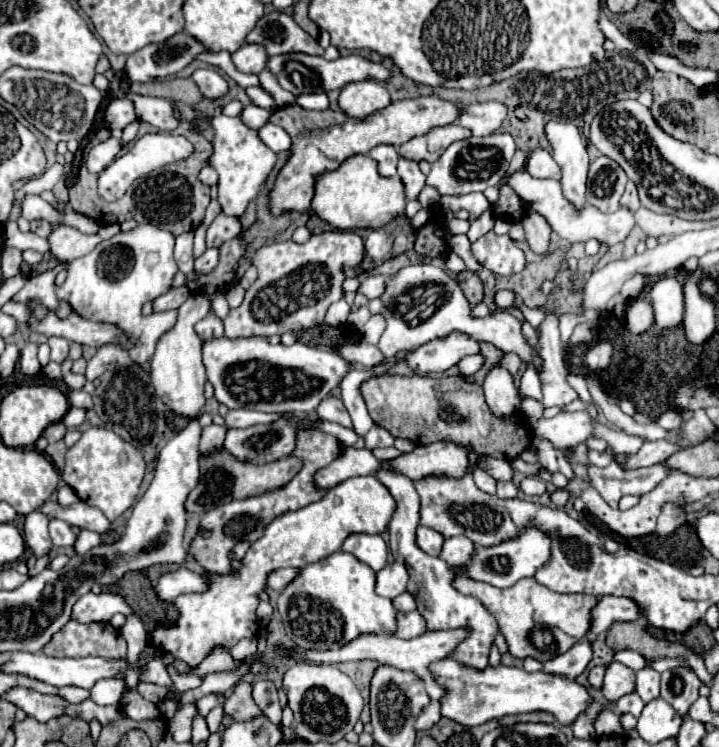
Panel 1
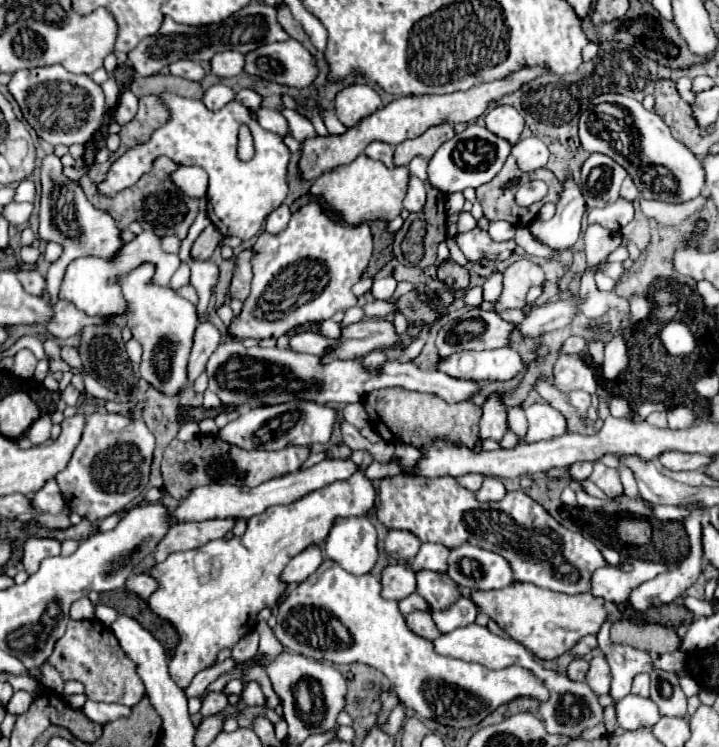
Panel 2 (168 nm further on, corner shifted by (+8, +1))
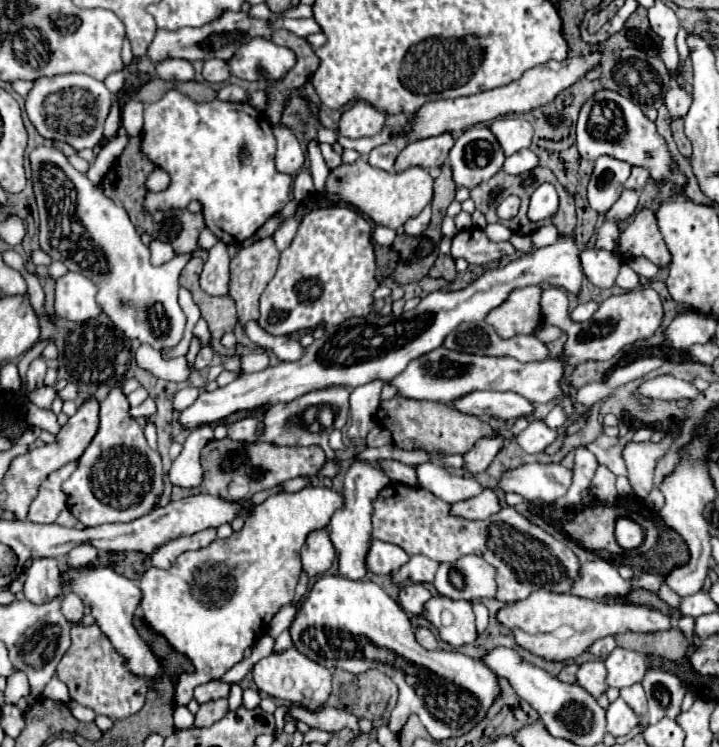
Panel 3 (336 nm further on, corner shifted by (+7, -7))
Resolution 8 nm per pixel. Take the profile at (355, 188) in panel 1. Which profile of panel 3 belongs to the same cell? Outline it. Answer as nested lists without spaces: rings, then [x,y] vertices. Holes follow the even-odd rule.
[[[359,157],[355,163],[339,165],[329,171],[325,189],[341,197],[343,203],[355,207],[359,213],[373,219],[377,225],[397,229],[409,217],[417,215],[433,199],[433,179],[423,167],[409,167],[403,173],[389,173],[369,165],[367,157]]]

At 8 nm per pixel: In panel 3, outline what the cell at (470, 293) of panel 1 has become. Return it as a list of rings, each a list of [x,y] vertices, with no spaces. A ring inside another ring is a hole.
[[[439,255],[435,265],[429,271],[429,277],[443,277],[445,281],[455,281],[455,277],[457,277],[455,259],[451,255]]]

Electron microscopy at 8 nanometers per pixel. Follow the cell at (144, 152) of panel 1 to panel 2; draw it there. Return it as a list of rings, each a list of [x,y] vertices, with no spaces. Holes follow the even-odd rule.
[[[168,91],[160,95],[160,101],[170,109],[170,119],[152,133],[148,143],[128,149],[116,163],[112,163],[104,183],[100,183],[100,193],[116,195],[116,191],[130,187],[142,173],[150,171],[150,165],[156,157],[166,155],[178,165],[196,165],[208,173],[208,217],[224,237],[256,237],[264,219],[278,205],[282,205],[288,195],[286,167],[290,161],[290,149],[284,145],[280,135],[272,135],[270,131],[262,129],[252,117],[252,111],[238,101],[226,103],[220,111],[210,111],[198,99],[186,99]],[[242,123],[250,127],[256,147],[254,159],[246,163],[236,157],[238,127]]]

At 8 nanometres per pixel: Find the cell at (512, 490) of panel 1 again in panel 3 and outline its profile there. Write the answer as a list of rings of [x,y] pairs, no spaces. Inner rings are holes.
[[[483,489],[481,495],[455,503],[453,505],[453,515],[465,517],[465,519],[487,519],[489,515],[497,513],[501,509],[501,501],[499,495],[495,493],[495,489]]]

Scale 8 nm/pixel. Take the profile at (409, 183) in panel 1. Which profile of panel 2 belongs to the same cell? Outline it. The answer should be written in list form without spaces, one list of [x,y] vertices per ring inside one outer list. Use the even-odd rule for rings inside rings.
[[[410,177],[410,185],[408,185],[408,195],[404,199],[404,209],[410,211],[410,213],[418,213],[422,211],[426,203],[426,189],[424,189],[424,183],[418,179],[418,177]]]

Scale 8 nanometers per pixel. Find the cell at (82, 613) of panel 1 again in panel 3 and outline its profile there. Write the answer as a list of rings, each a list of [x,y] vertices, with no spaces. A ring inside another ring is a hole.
[[[67,593],[65,601],[63,601],[63,615],[67,617],[67,621],[73,623],[73,625],[81,623],[83,611],[85,611],[85,605],[81,603],[81,597],[73,595],[73,593]]]

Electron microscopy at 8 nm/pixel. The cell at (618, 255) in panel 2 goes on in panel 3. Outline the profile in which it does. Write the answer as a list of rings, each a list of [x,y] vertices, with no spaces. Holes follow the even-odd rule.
[[[587,249],[581,253],[581,267],[585,277],[597,285],[599,289],[607,289],[615,285],[615,279],[621,269],[621,261],[615,253],[601,249]]]

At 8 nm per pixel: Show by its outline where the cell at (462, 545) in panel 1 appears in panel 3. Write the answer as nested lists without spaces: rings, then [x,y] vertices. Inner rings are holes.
[[[413,555],[397,573],[393,573],[395,583],[431,583],[433,575],[437,571],[439,563],[425,557],[425,555]]]

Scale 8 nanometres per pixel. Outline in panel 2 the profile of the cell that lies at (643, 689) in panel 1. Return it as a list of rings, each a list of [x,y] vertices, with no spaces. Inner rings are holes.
[[[640,673],[640,675],[636,675],[636,679],[632,683],[632,693],[640,695],[640,697],[648,697],[648,687],[650,687],[650,675]]]

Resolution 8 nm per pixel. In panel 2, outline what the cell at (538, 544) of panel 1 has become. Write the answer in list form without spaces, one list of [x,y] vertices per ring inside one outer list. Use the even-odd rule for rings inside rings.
[[[464,543],[464,547],[452,549],[448,555],[448,569],[446,575],[462,589],[504,589],[508,587],[514,579],[512,579],[512,569],[508,567],[508,563],[504,563],[504,557],[492,553],[492,551],[484,551],[480,547],[472,547],[470,543]],[[462,559],[472,559],[478,563],[478,567],[482,569],[482,577],[474,579],[462,573],[460,569],[460,561]]]

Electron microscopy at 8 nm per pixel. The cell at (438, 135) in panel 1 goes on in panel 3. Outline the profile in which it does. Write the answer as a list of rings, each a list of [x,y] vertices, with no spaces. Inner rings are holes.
[[[443,133],[437,137],[429,137],[429,139],[421,139],[415,143],[405,145],[405,149],[399,153],[397,161],[395,161],[395,171],[405,171],[409,167],[441,167],[447,159],[449,149],[453,147],[453,137],[451,133]]]

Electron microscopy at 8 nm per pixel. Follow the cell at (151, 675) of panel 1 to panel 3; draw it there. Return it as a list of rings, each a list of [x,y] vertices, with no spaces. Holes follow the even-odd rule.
[[[97,625],[71,627],[71,647],[57,665],[57,677],[67,685],[73,701],[111,719],[127,719],[129,715],[135,715],[143,707],[147,695],[147,683],[125,669],[121,655]]]

